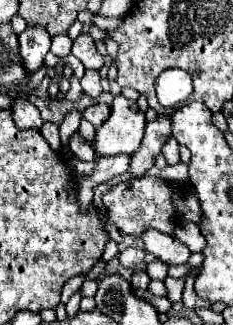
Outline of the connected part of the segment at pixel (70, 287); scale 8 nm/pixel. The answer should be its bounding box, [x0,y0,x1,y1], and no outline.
[61,274,86,305]

